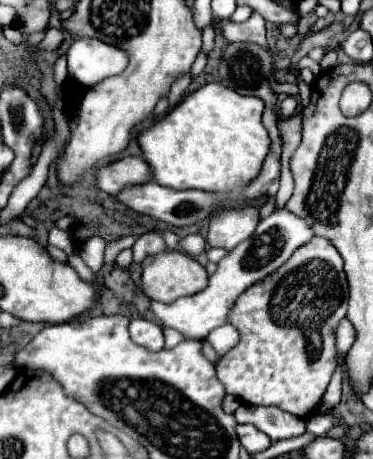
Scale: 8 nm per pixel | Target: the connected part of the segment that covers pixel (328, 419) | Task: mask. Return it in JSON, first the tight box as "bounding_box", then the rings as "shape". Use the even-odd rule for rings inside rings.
{"bounding_box":[306,414,336,436],"shape":[[[314,414],[306,422],[306,430],[314,436],[326,436],[326,432],[336,424],[336,414]]]}

